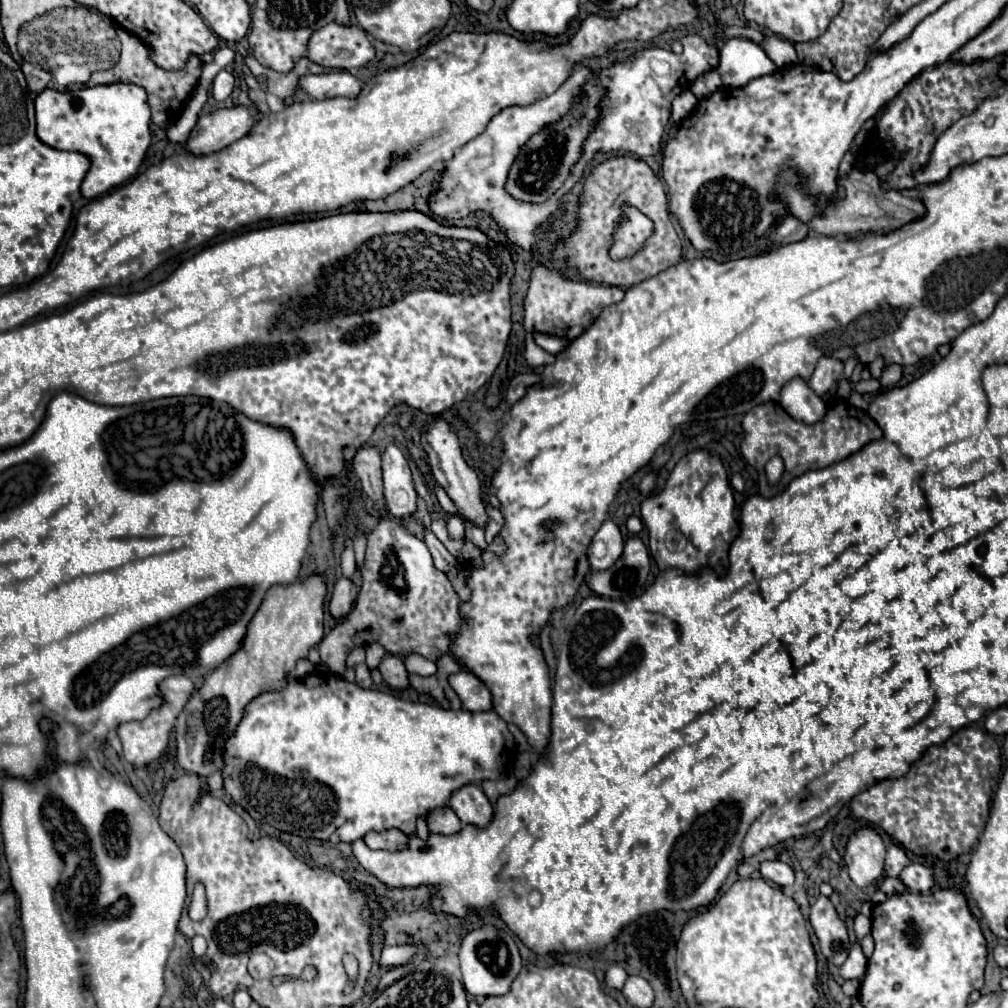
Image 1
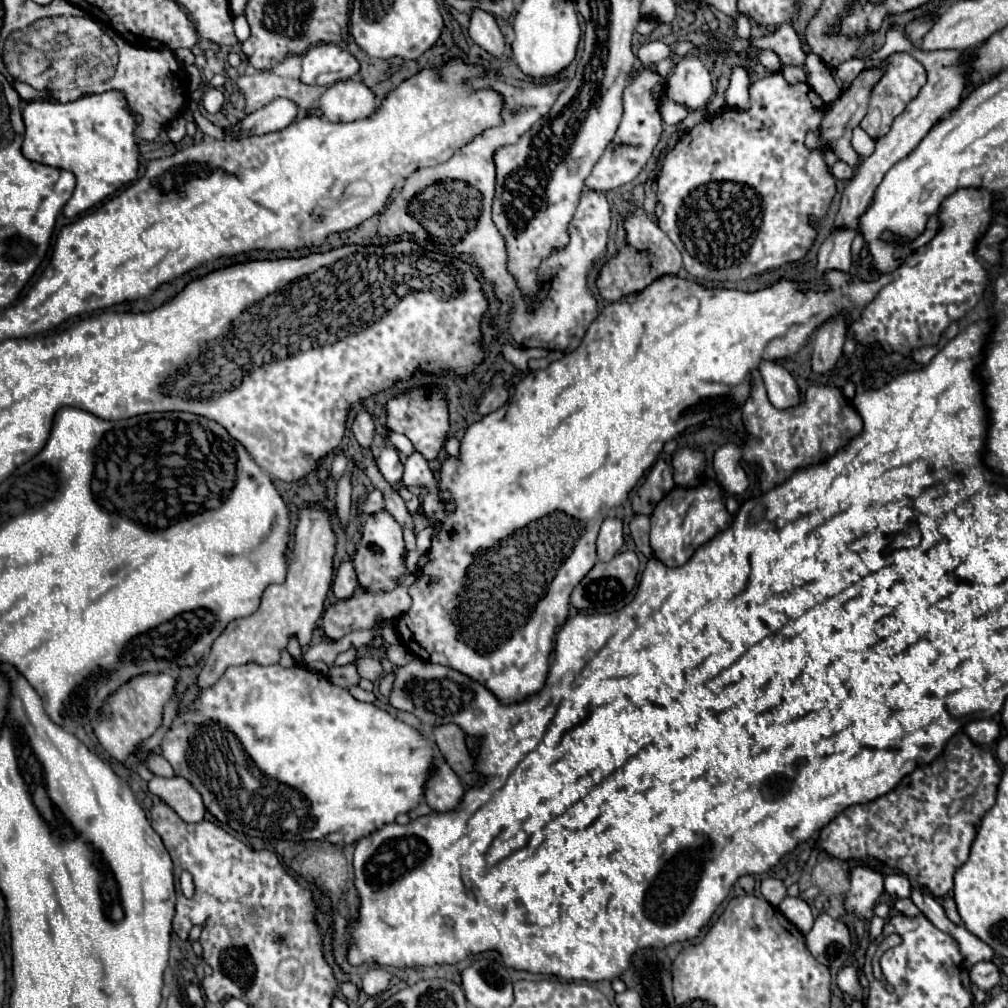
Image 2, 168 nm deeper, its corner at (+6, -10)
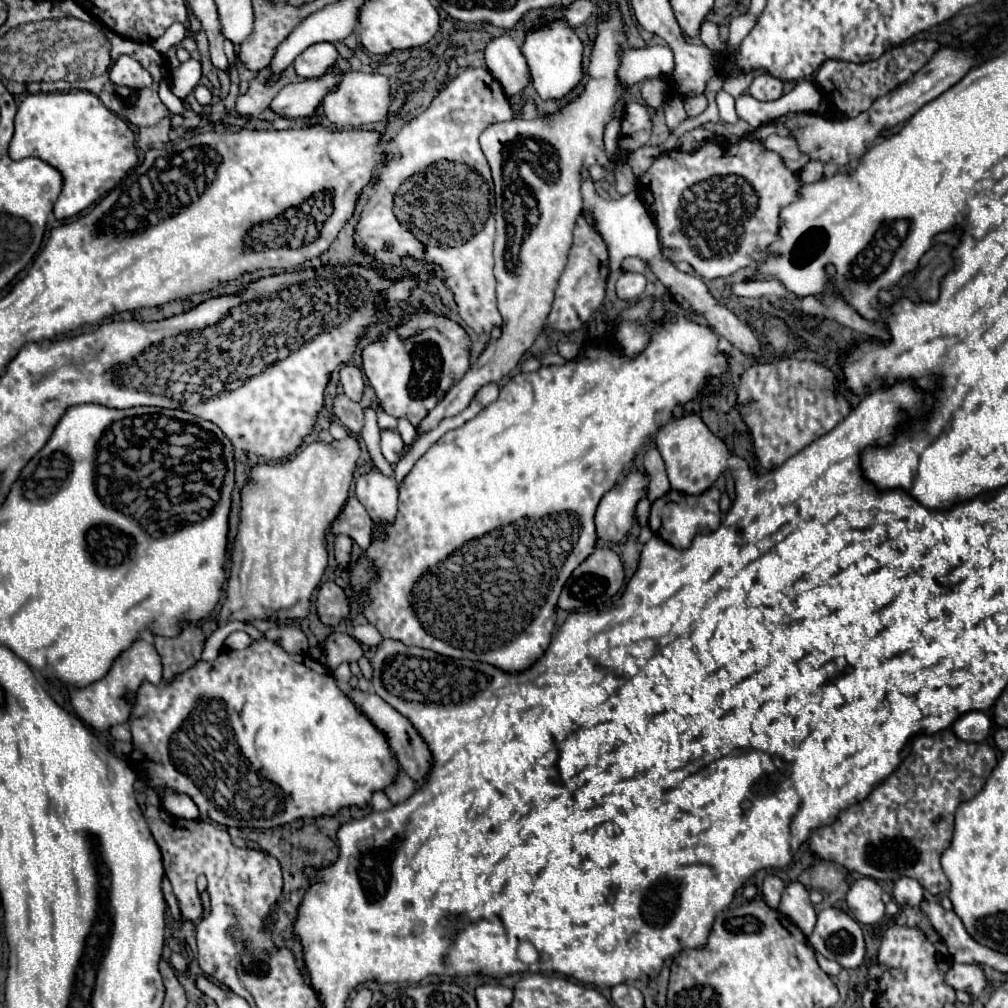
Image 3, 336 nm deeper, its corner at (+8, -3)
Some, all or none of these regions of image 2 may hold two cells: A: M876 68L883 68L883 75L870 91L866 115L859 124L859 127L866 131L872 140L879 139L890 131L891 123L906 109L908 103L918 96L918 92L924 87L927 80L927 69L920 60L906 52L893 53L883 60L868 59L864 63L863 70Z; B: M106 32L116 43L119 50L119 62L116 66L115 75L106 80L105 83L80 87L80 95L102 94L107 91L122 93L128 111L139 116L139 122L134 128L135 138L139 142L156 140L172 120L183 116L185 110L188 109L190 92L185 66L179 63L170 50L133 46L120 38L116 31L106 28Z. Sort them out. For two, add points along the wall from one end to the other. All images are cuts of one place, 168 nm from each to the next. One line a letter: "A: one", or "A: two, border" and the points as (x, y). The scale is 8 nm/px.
A: one
B: one

